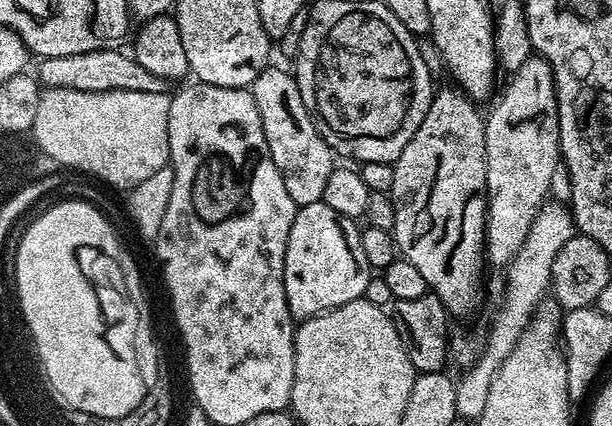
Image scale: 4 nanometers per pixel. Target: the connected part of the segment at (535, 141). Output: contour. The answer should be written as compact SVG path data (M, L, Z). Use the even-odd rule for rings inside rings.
M531 58L510 77L510 85L502 92L486 121L486 246L485 255L494 260L508 262L528 236L528 230L539 208L547 203L550 183L560 172L560 126L558 125L558 99L554 89L554 72L547 60Z

